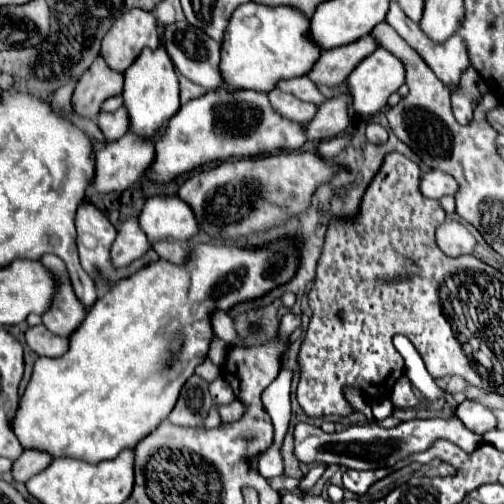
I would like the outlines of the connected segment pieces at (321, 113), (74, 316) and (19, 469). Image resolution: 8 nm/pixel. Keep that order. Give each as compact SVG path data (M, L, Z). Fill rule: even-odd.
M349 91L329 97L327 103L321 103L315 119L307 123L307 139L323 141L323 139L333 139L343 135L351 123L349 107L351 107Z
M65 277L63 285L55 297L53 309L43 315L43 325L59 337L69 337L81 325L85 315L87 315L87 311L77 301L71 283Z
M25 449L21 453L21 457L13 463L13 475L17 481L25 483L25 481L29 481L29 477L43 471L51 461L53 461L53 457L49 453L43 453L37 449Z

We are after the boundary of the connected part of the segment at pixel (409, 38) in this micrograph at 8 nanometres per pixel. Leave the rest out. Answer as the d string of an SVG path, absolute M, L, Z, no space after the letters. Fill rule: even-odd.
M391 1L387 23L423 57L423 61L429 65L429 69L437 75L439 81L445 85L457 85L461 73L469 65L465 43L459 35L453 35L445 43L433 43L417 23L413 23L397 5L397 1Z

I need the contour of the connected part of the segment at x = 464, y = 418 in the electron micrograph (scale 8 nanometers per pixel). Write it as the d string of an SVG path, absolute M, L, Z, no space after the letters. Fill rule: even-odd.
M469 399L463 401L457 407L455 415L461 419L463 425L467 425L471 431L475 431L479 435L483 435L485 431L489 431L489 429L495 427L493 413L487 407L483 407L481 403L477 403L477 401L469 401Z

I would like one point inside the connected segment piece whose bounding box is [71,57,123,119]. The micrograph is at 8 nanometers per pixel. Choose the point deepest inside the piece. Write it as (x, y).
(99, 83)

